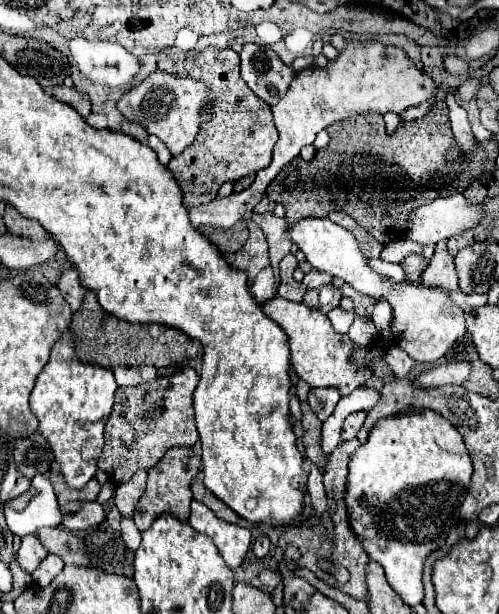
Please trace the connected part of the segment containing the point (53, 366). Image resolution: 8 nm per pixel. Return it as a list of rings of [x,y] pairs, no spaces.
[[[70,329],[54,343],[50,361],[44,365],[30,395],[32,413],[38,417],[38,431],[48,439],[62,475],[72,489],[82,489],[96,473],[96,461],[104,445],[104,425],[112,411],[116,381],[112,369],[80,363],[74,353],[74,335]]]

